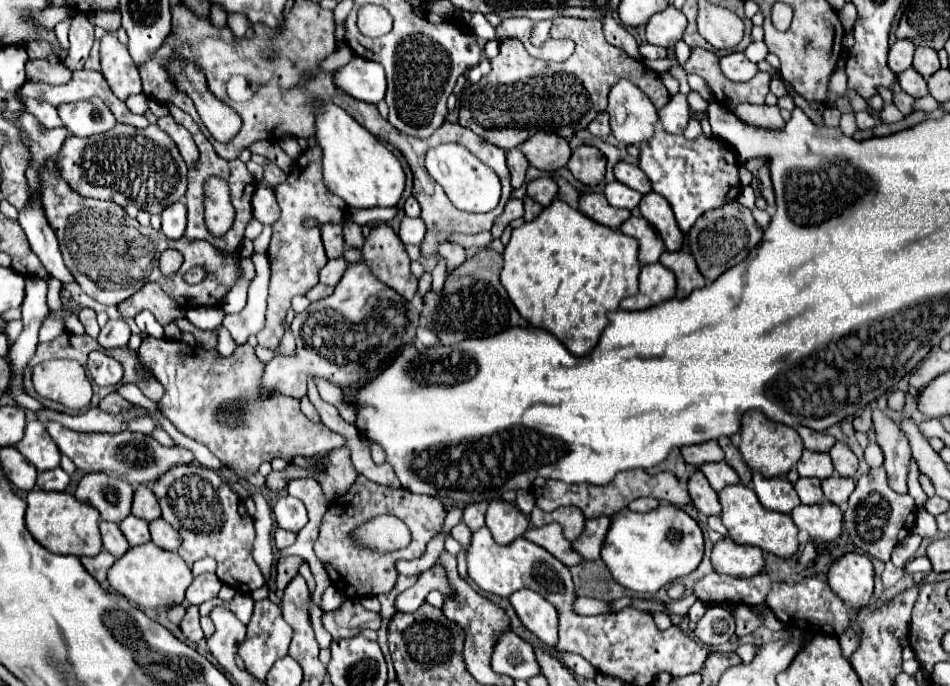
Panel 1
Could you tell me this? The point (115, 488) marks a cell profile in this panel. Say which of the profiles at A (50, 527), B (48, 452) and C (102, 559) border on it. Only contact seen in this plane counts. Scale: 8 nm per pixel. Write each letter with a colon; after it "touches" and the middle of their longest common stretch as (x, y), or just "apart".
A: touches (89, 505)
B: apart
C: apart

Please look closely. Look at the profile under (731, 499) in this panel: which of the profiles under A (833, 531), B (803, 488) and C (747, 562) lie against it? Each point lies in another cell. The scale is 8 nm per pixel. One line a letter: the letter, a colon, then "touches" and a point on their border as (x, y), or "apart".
A: touches (793, 522)
B: apart
C: touches (745, 544)

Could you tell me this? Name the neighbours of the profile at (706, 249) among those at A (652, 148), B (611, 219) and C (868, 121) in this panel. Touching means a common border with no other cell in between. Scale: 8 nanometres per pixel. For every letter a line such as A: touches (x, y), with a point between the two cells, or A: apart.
A: touches (708, 211)
B: apart
C: apart

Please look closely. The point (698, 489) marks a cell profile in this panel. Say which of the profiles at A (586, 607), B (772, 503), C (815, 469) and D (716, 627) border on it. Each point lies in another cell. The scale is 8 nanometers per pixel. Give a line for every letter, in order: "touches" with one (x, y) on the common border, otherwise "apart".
A: apart
B: apart
C: apart
D: apart

